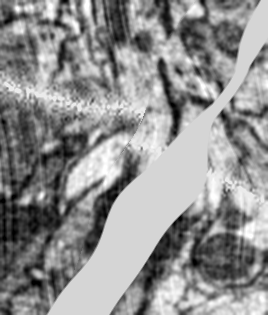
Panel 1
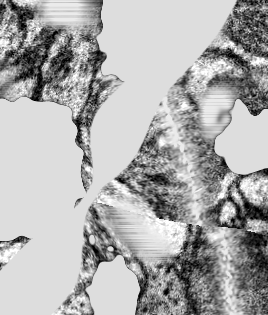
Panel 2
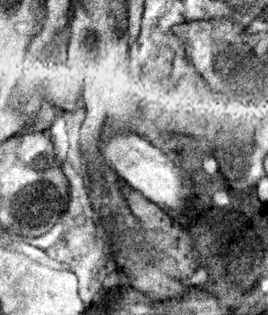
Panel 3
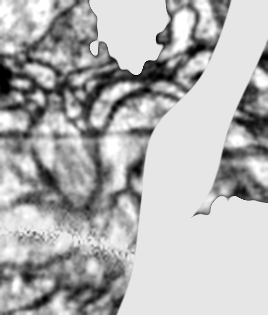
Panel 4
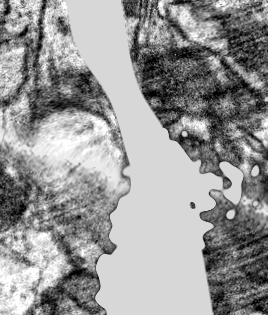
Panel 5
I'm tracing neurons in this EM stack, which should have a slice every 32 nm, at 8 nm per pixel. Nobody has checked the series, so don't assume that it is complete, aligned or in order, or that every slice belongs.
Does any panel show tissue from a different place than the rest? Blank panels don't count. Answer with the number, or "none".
4

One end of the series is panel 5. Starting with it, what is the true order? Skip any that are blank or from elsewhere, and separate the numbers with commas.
5, 1, 3, 2

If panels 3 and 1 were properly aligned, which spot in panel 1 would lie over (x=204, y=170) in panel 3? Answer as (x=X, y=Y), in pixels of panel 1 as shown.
(x=44, y=172)

